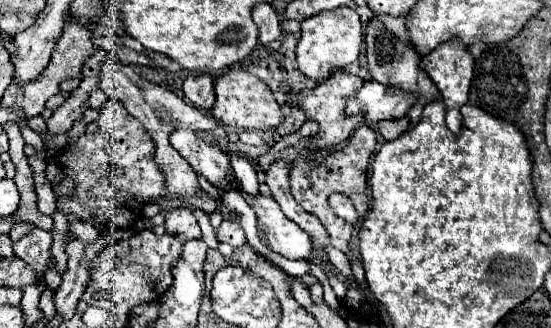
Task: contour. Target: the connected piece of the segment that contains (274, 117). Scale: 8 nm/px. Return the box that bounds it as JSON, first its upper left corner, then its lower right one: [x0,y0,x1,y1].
[210,68,284,130]

